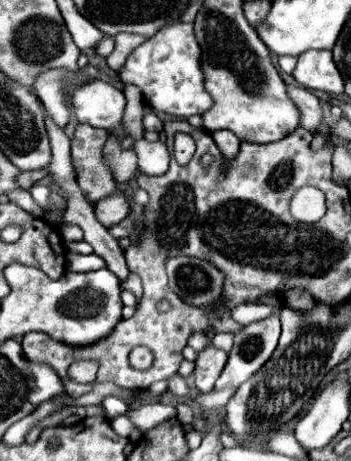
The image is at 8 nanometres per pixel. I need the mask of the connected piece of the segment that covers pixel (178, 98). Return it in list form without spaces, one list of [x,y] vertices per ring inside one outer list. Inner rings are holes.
[[[175,24],[173,28],[161,28],[151,40],[135,48],[121,70],[123,84],[135,84],[149,108],[171,114],[175,118],[189,118],[203,114],[211,108],[211,96],[203,88],[203,72],[199,68],[201,48],[193,34],[193,24]]]

